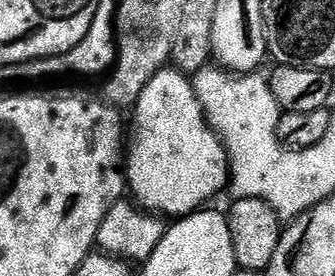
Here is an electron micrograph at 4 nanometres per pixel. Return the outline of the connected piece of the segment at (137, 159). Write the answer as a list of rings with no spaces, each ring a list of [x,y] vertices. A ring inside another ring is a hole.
[[[176,69],[158,71],[145,85],[141,97],[136,101],[135,132],[129,135],[129,150],[125,155],[125,187],[130,198],[144,211],[160,217],[182,217],[206,208],[214,195],[224,194],[229,183],[227,151],[219,135],[203,116],[203,106],[195,92],[195,84],[187,75]]]

